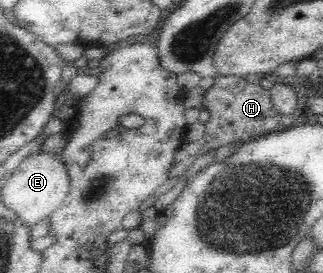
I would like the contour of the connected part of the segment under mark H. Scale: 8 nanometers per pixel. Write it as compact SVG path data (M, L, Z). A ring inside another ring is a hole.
M216 75L212 86L204 89L203 108L210 114L210 119L205 124L205 135L194 143L183 143L181 145L170 167L169 179L177 178L199 157L214 151L216 148L256 138L262 133L268 134L278 131L282 116L274 110L270 90L260 86L254 79L251 83L251 79L238 77L237 75Z

